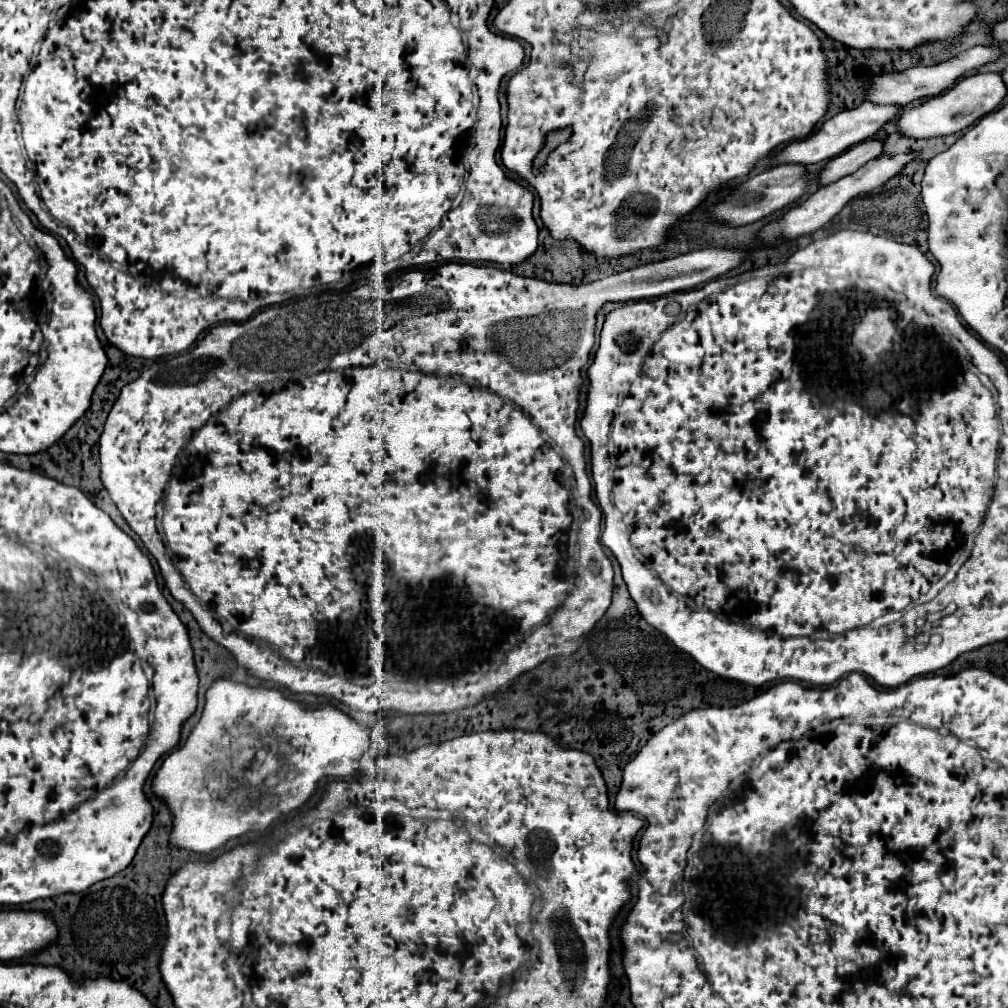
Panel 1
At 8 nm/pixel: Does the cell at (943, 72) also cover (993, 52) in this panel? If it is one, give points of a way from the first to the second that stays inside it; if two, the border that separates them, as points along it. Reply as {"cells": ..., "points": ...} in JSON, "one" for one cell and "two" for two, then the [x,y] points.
{"cells":"one","points":[[968,60]]}

